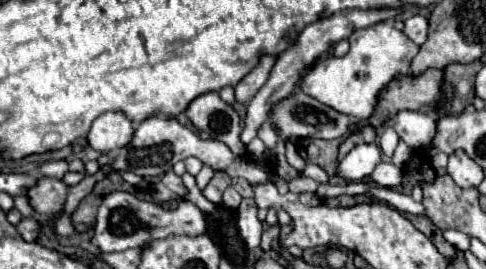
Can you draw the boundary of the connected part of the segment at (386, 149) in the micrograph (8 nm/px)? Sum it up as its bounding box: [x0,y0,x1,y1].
[379,127,399,157]

